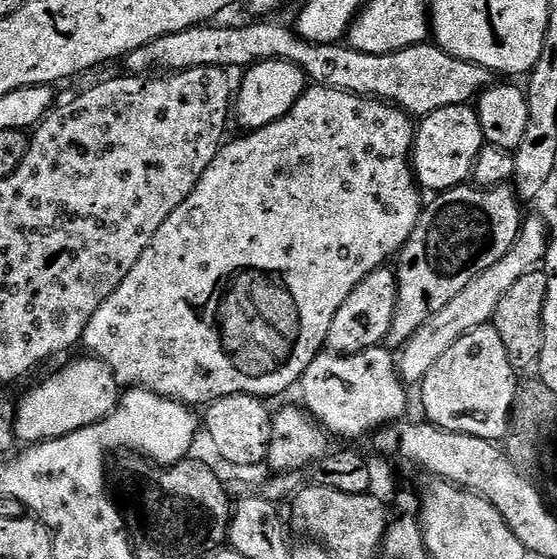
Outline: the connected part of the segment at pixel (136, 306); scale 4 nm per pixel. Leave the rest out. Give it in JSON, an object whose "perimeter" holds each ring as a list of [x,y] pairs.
{"perimeter":[[[311,85],[295,102],[293,109],[289,109],[285,117],[273,121],[273,125],[247,131],[232,143],[231,140],[224,142],[217,157],[213,157],[209,169],[201,173],[201,181],[197,181],[193,193],[189,193],[189,197],[185,197],[185,201],[181,201],[181,205],[177,205],[177,209],[165,217],[165,225],[153,233],[149,249],[141,253],[141,261],[133,265],[129,277],[125,277],[109,301],[105,301],[105,305],[93,313],[81,340],[82,346],[87,346],[86,354],[109,365],[116,381],[124,388],[144,387],[188,405],[210,405],[230,395],[268,397],[279,395],[290,387],[292,390],[302,379],[305,369],[309,369],[309,365],[326,348],[329,325],[333,325],[337,309],[345,305],[345,297],[349,297],[349,293],[353,293],[353,289],[357,289],[357,285],[361,285],[369,273],[394,260],[417,225],[425,199],[422,199],[424,196],[415,182],[415,172],[411,166],[415,128],[412,116],[392,103],[385,103],[381,99],[364,99],[362,95],[345,93],[332,87]]]}

